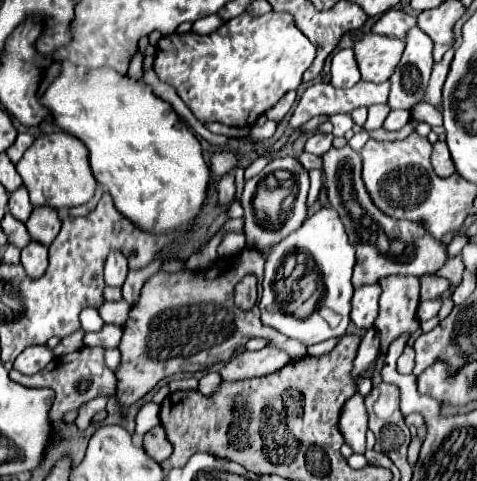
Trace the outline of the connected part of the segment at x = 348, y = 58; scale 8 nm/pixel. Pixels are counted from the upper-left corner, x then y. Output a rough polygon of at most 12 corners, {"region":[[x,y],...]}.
{"region":[[352,49],[332,59],[332,85],[354,87],[362,77]]}

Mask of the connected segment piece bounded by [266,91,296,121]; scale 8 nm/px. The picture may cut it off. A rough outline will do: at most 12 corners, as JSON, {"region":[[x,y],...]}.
{"region":[[288,91],[272,109],[268,119],[280,121],[296,101],[296,91]]}

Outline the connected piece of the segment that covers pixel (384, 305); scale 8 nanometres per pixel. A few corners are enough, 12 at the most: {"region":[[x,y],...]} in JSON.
{"region":[[378,281],[382,353],[418,329],[418,287]]}

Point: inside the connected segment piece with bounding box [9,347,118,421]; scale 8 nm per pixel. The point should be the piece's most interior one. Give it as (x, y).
(81, 376)

